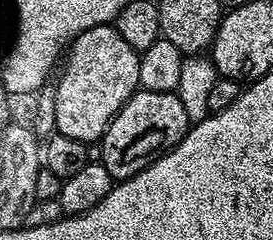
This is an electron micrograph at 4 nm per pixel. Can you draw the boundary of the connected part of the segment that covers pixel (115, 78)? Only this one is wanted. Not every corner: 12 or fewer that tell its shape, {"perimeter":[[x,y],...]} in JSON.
{"perimeter":[[113,24],[74,38],[53,90],[56,133],[102,138],[141,85]]}

